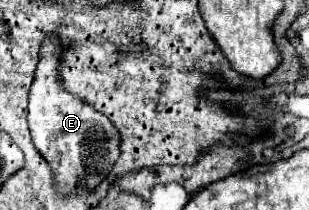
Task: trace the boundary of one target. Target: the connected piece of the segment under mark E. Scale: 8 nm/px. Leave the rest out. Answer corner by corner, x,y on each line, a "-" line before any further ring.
50,35
40,51
40,63
36,69
34,83
30,87
30,103
28,103
28,127
32,135
34,147
48,159
54,181
62,193
74,189
78,179
86,181
92,189
96,187
112,169
118,157
118,133
112,129
112,123
106,121
102,113
84,105
78,97
66,93
60,85
60,75
56,71
60,59
60,43
54,35

